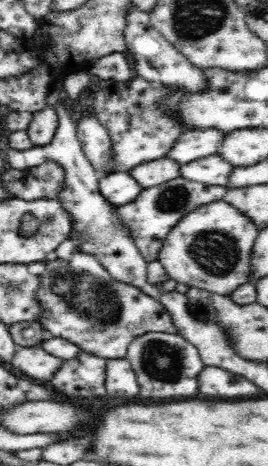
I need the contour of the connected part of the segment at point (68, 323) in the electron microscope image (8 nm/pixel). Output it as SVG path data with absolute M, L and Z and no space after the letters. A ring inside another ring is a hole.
M77 250L76 254L72 256L72 260L68 260L68 262L60 259L47 260L46 268L46 272L40 275L42 288L39 289L38 300L44 306L40 322L52 336L70 340L70 342L78 344L84 352L96 354L100 358L124 358L130 342L141 334L176 333L172 315L168 313L162 303L153 300L136 286L114 280L95 256Z

